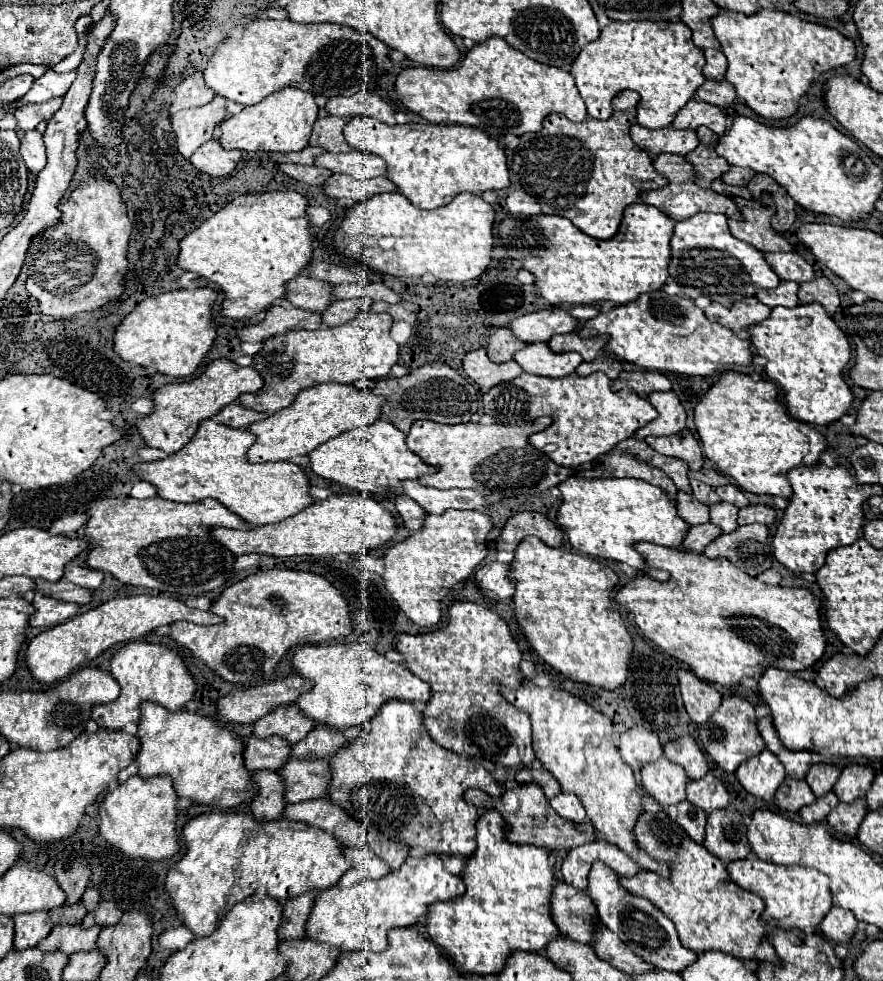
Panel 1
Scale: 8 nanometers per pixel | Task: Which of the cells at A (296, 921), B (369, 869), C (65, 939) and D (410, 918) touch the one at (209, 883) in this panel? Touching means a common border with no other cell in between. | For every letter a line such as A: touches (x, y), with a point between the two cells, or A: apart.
A: touches (300, 894)
B: touches (347, 869)
C: apart
D: touches (327, 887)

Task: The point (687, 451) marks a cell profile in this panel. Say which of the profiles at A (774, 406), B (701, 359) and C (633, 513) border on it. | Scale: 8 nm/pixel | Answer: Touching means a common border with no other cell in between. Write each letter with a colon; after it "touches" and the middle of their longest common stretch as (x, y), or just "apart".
A: touches (702, 450)
B: apart
C: apart

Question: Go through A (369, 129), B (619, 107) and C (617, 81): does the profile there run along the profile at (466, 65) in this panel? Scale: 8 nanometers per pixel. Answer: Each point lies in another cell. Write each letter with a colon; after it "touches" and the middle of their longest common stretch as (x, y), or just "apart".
A: touches (466, 125)
B: touches (551, 113)
C: touches (579, 93)

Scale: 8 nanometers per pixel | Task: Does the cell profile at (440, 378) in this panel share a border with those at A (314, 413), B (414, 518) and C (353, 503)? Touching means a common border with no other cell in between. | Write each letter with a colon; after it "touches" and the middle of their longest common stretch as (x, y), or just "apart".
A: touches (382, 397)
B: apart
C: apart

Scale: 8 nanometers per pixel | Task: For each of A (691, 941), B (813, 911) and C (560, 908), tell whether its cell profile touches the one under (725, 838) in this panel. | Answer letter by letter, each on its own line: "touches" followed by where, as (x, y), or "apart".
A: touches (712, 853)
B: touches (738, 859)
C: apart

